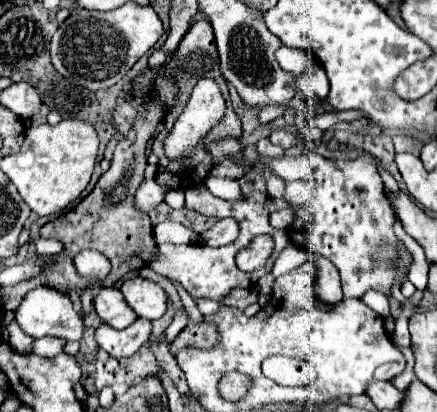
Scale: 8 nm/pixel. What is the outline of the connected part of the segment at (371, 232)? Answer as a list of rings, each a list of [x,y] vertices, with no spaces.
[[[312,154],[314,158],[314,178],[316,178],[316,192],[306,208],[300,208],[296,212],[294,224],[288,228],[288,238],[324,258],[328,258],[342,276],[342,290],[344,298],[362,298],[366,290],[374,288],[382,294],[390,294],[390,288],[394,284],[396,276],[402,276],[412,260],[404,258],[408,252],[404,244],[396,238],[392,226],[394,226],[394,212],[392,206],[384,194],[382,178],[374,168],[374,160],[370,156],[358,158],[358,160],[338,160],[338,158],[324,158],[318,154]]]

